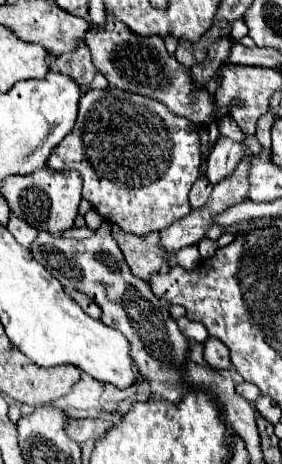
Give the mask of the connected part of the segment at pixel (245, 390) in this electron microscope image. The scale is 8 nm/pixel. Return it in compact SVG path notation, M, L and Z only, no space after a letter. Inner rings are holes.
M238 383L238 385L236 385L236 393L242 395L242 397L246 397L250 403L254 403L254 399L260 397L258 387L252 385L252 383Z

